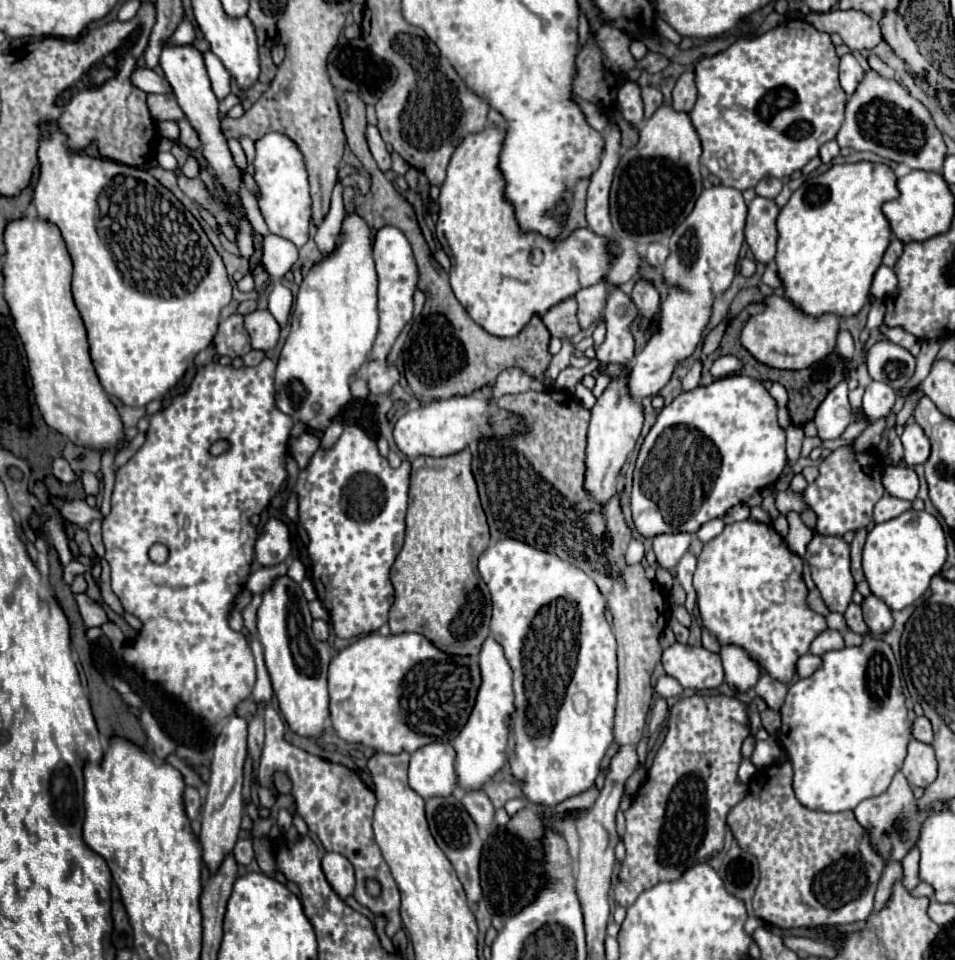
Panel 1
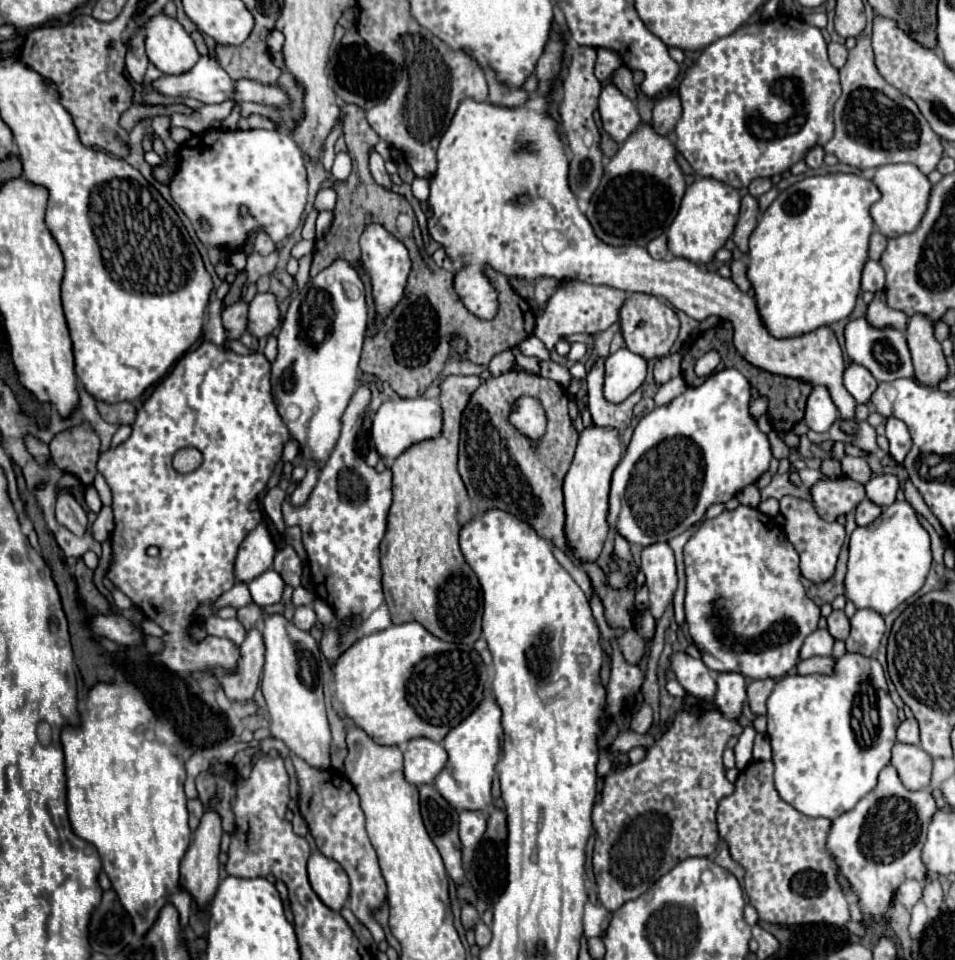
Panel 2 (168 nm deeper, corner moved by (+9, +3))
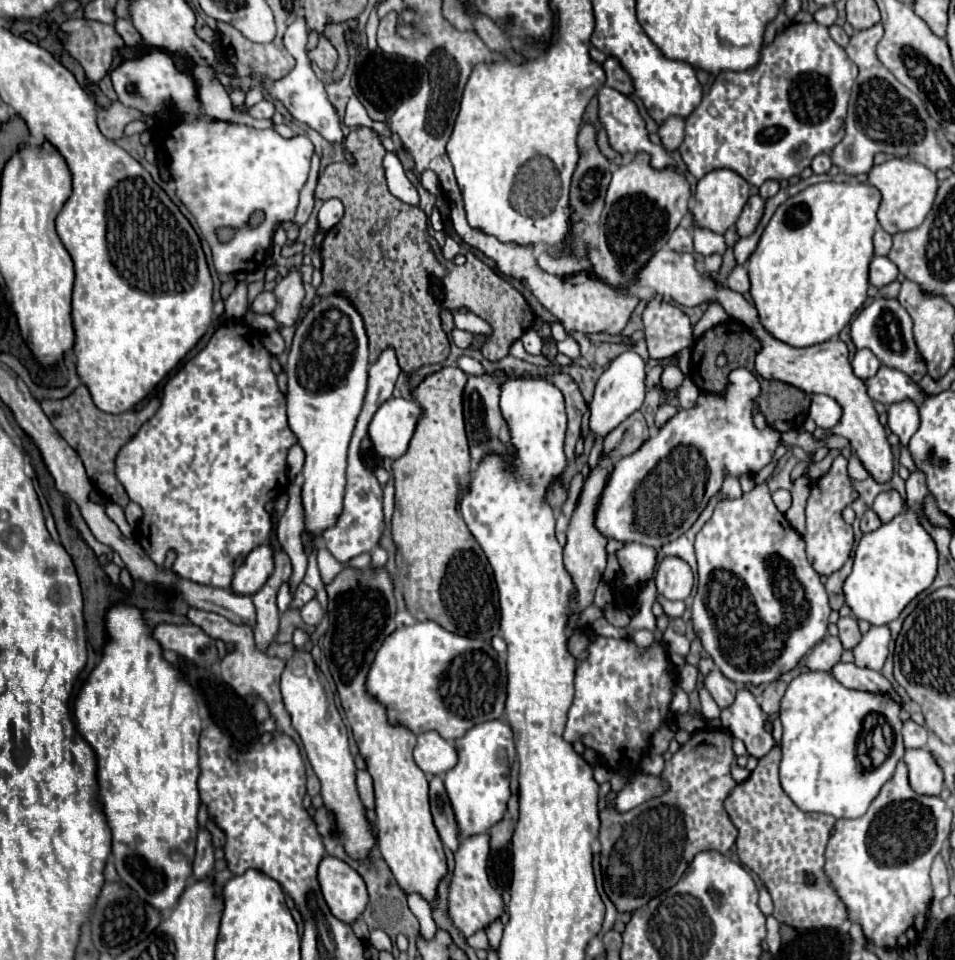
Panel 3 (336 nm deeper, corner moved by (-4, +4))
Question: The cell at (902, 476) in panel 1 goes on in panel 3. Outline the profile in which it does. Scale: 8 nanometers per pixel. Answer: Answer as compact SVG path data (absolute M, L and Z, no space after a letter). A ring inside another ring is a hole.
M896 490L882 492L874 500L872 510L878 514L882 524L886 524L886 522L890 522L894 516L898 516L902 512L902 498L900 498L900 494Z

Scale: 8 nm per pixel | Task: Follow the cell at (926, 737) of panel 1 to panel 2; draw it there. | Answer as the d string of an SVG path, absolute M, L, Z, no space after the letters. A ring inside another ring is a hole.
M905 719L897 729L897 741L919 745L919 725L917 719Z

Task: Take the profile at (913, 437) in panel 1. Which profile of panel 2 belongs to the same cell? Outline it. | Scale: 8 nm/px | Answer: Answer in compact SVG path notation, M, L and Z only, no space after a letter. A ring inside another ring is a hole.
M889 417L887 419L887 439L889 439L889 445L891 445L891 457L897 461L897 463L903 463L905 455L909 453L909 447L913 445L911 441L911 435L909 435L909 429L903 421L895 419L895 417Z

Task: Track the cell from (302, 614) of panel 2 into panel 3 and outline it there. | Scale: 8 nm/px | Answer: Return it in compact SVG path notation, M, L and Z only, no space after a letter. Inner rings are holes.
M312 598L310 602L306 602L302 608L300 608L300 614L302 614L302 620L308 624L308 626L316 626L322 616L324 616L324 610L320 606L320 602L316 598Z

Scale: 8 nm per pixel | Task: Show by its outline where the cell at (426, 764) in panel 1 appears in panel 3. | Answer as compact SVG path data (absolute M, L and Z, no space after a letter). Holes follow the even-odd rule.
M430 730L418 736L414 760L428 776L442 776L458 762L458 756L448 740L444 740L438 732Z

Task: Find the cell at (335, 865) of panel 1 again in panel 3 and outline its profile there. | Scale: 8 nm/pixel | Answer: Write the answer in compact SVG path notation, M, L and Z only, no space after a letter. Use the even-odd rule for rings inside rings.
M326 856L318 866L318 882L330 912L338 920L352 924L360 918L368 902L368 892L364 880L354 868L344 860Z

